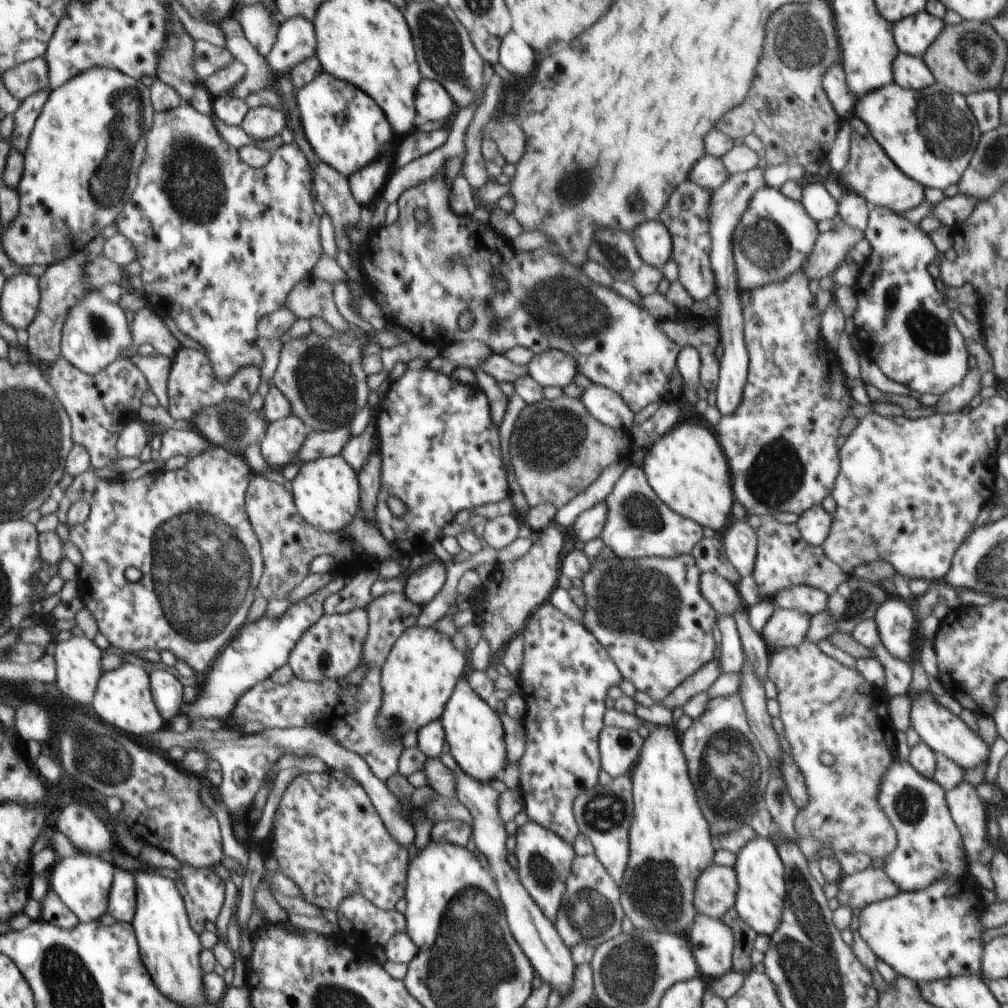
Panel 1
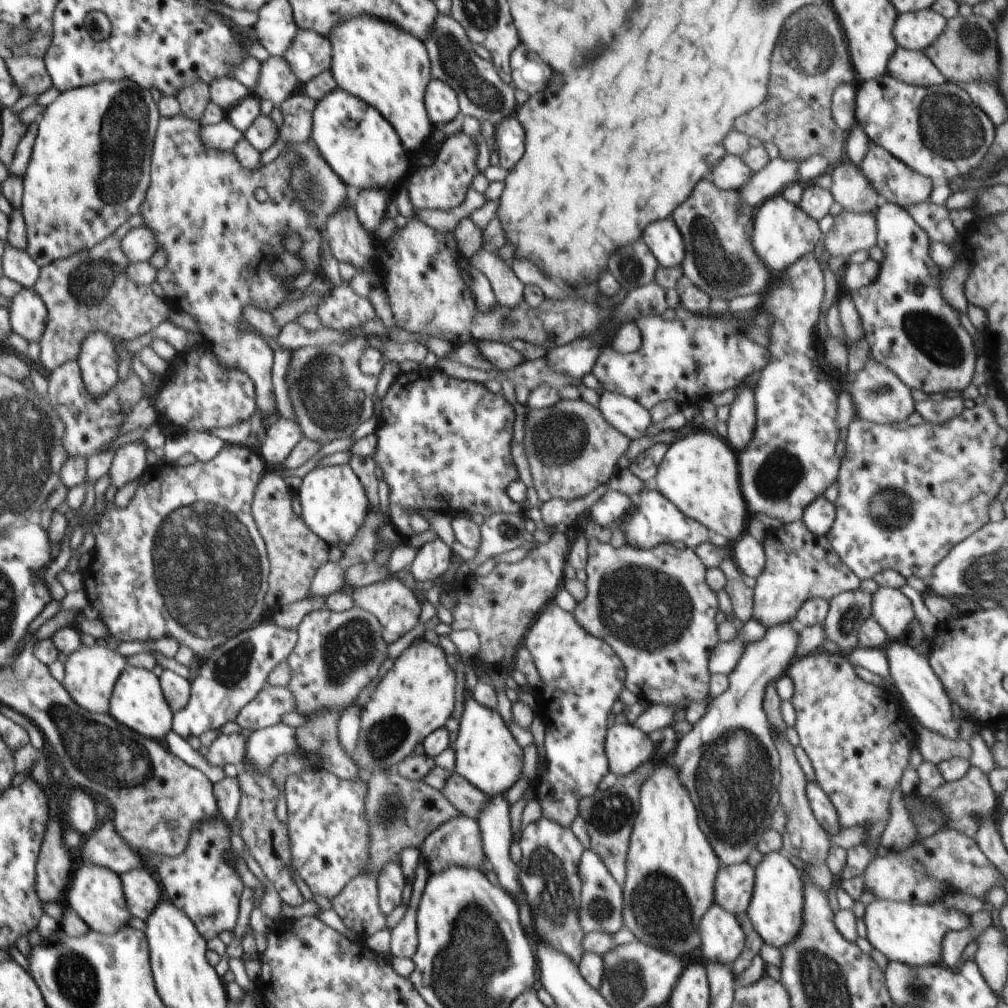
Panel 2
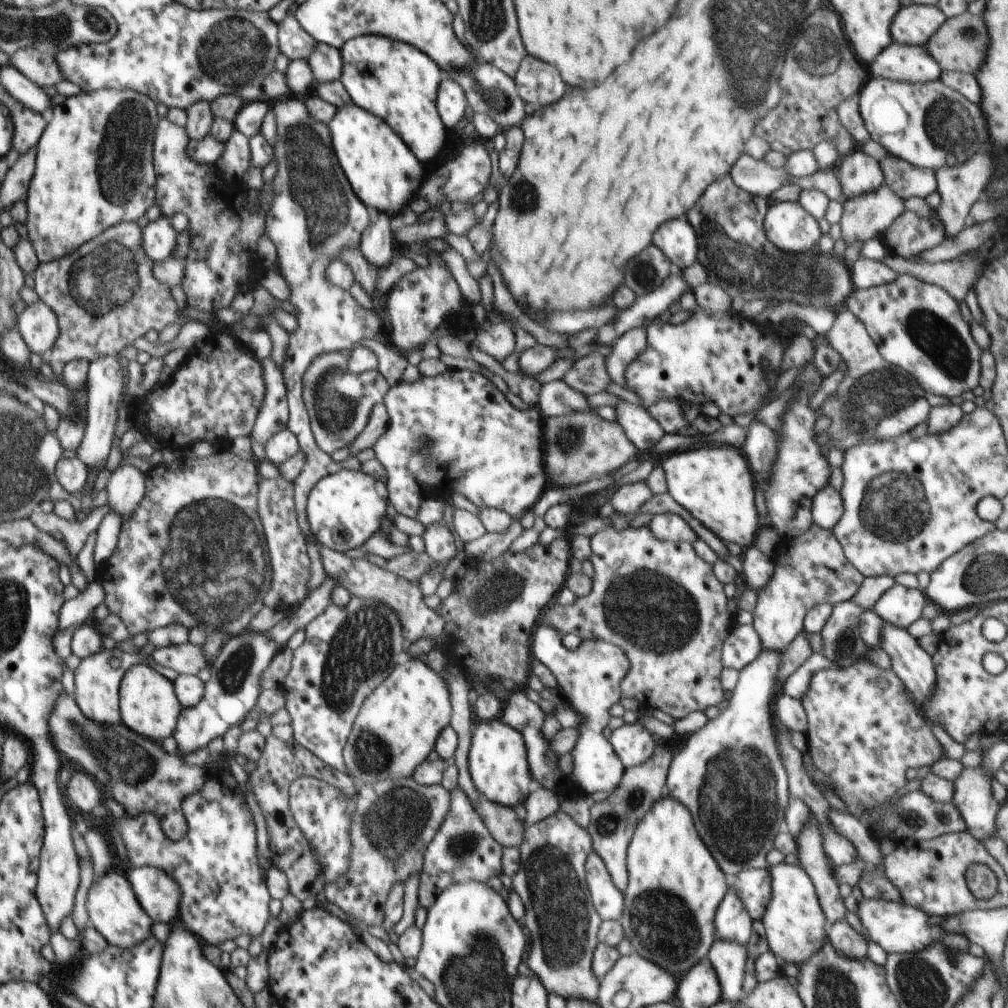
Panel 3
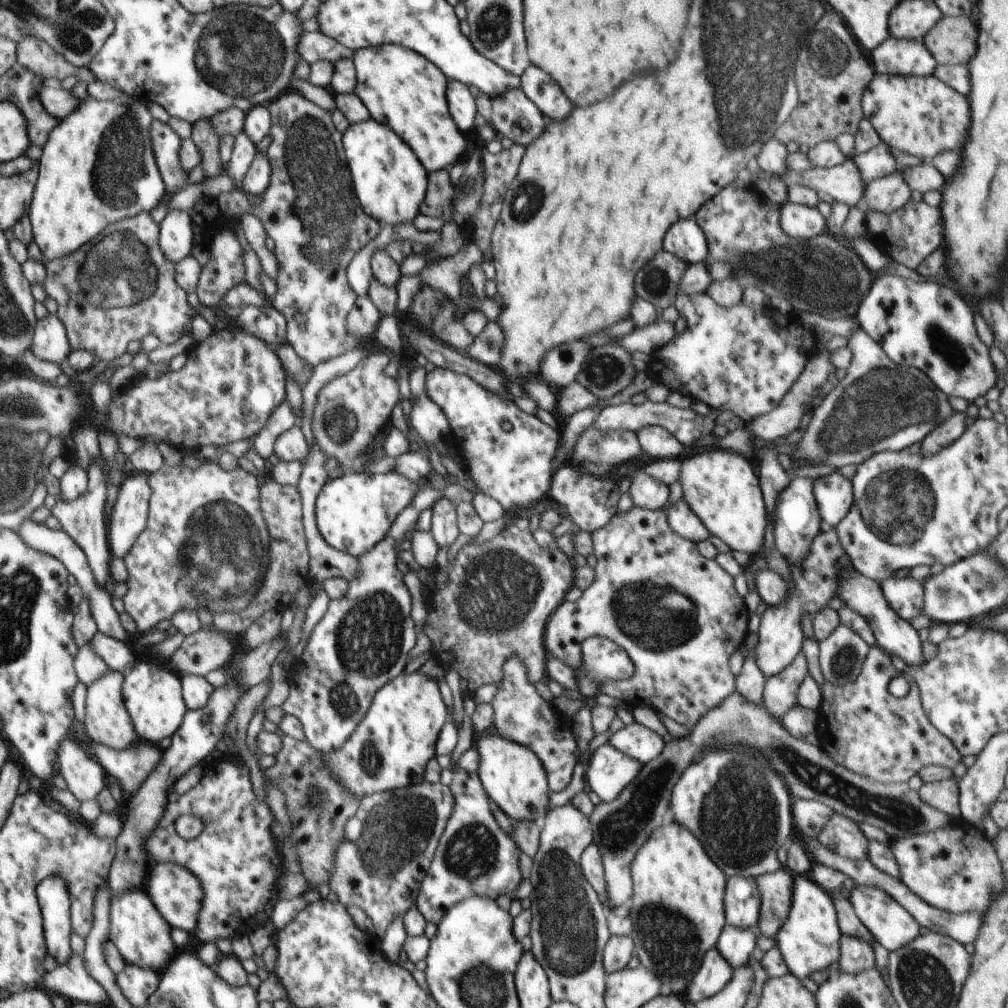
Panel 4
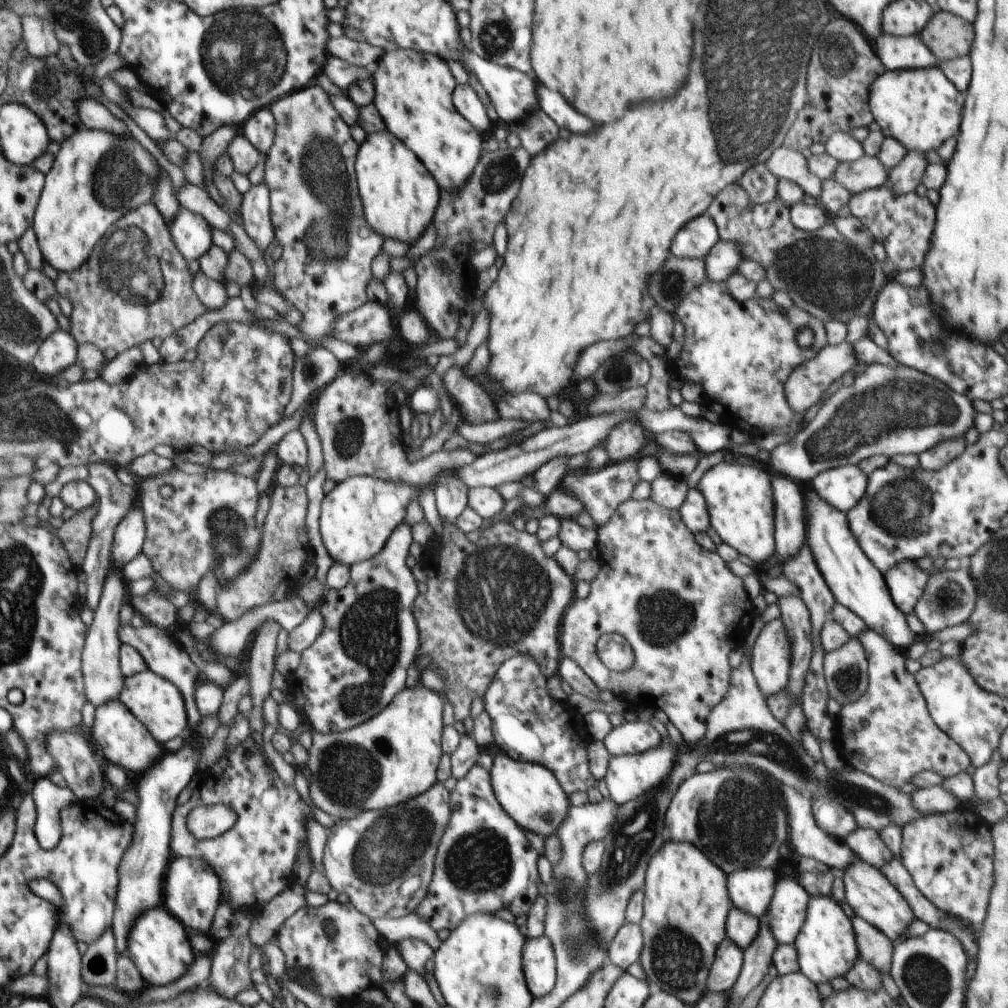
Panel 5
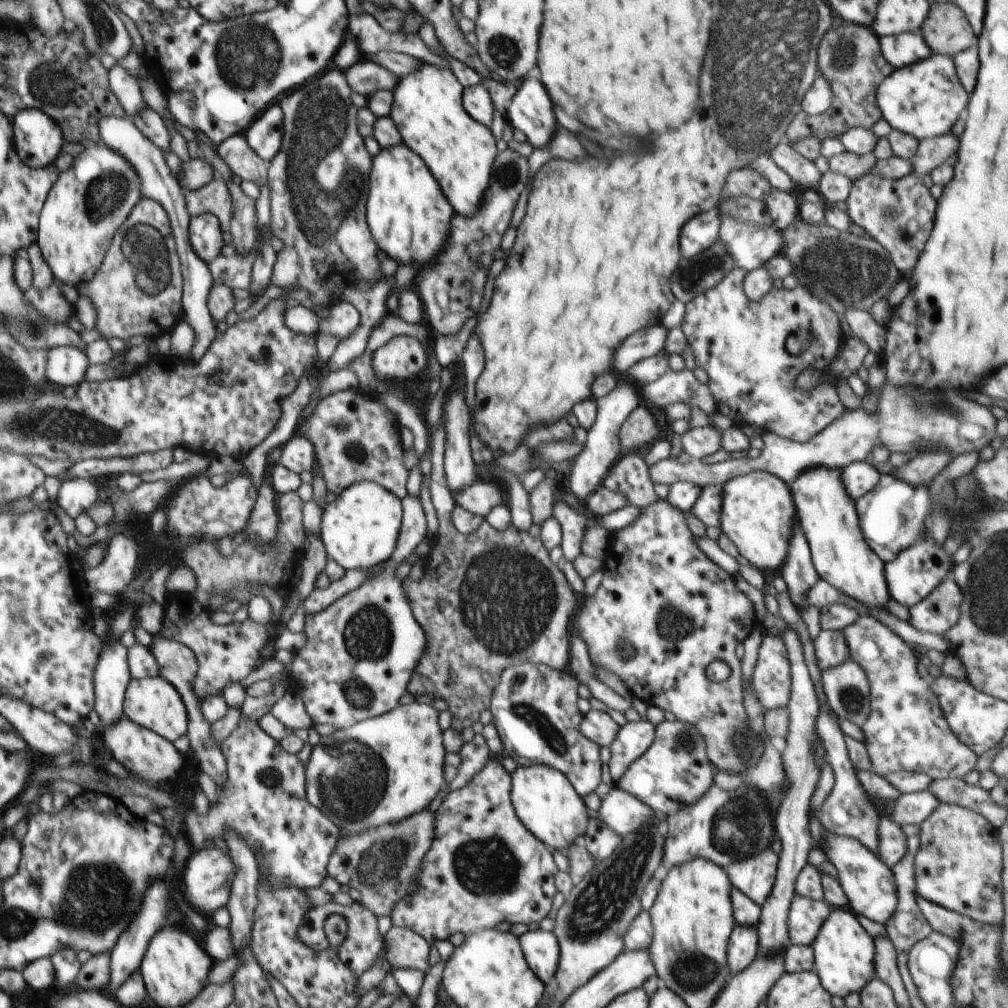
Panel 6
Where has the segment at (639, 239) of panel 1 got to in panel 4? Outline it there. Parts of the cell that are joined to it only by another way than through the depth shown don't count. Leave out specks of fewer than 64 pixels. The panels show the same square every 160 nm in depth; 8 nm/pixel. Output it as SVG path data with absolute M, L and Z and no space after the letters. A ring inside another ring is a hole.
M695 221L676 222L664 238L664 248L688 265L699 263L709 258L709 248L704 229Z

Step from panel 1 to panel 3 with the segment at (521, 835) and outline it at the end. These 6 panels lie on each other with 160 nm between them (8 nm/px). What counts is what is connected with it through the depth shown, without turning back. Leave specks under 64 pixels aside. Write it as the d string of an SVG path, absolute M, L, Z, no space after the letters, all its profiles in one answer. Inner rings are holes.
M562 809L527 825L522 844L521 867L513 876L514 891L522 900L531 948L525 959L528 968L549 993L565 999L581 999L596 1003L599 979L594 974L593 954L598 946L601 922L587 885L585 862L593 851L587 829L578 825Z

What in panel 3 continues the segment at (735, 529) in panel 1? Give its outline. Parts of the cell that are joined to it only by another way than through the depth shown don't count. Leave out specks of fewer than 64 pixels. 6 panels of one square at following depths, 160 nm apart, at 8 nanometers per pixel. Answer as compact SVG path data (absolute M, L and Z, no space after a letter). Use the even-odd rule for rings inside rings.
M756 546L745 549L741 554L743 578L752 590L764 588L774 574L775 564Z

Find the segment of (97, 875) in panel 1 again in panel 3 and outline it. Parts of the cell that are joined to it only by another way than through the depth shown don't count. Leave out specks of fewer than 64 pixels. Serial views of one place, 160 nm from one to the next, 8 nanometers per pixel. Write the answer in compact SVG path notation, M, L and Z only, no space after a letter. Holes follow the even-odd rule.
M110 870L98 881L94 880L87 897L89 922L110 945L130 950L153 936L153 919L146 914L124 871Z

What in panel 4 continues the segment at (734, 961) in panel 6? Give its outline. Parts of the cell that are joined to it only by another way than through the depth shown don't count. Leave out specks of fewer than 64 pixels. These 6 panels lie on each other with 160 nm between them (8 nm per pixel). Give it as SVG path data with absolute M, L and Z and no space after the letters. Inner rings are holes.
M714 947L706 952L698 972L693 976L683 1000L693 1003L713 997L720 992L732 978L733 970Z

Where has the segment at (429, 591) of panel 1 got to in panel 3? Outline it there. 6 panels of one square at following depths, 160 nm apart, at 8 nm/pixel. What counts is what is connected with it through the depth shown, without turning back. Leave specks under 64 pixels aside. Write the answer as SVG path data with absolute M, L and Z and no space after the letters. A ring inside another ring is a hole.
M437 522L425 527L422 538L425 542L425 551L435 561L448 564L455 556L456 540L445 522Z

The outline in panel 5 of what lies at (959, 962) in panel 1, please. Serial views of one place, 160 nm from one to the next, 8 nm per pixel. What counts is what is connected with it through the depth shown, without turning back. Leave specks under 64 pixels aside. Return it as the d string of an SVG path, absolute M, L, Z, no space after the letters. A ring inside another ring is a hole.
M856 856L851 865L845 868L843 881L845 884L844 902L850 905L856 916L875 926L893 942L906 938L909 924L915 917L914 913L906 899L880 869Z

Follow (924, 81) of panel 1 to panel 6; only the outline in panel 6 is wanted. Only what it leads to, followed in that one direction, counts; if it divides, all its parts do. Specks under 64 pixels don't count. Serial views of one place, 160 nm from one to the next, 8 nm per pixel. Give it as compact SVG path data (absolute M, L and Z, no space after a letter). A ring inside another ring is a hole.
M918 31L879 37L879 45L883 57L895 69L913 65L933 53Z

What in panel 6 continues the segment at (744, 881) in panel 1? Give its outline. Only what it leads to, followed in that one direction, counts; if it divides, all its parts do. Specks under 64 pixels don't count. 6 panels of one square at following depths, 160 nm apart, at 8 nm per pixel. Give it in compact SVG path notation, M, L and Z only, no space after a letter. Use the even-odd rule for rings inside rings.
M836 908L832 911L810 946L815 956L814 971L832 996L845 999L849 994L859 994L875 976L875 940L849 909Z

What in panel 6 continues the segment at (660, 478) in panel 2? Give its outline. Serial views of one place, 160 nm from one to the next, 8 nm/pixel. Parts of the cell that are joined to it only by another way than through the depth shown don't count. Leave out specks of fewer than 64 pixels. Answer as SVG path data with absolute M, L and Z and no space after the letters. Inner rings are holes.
M754 471L738 475L722 486L722 533L727 534L751 566L764 572L780 570L787 557L797 516L789 485L769 472Z

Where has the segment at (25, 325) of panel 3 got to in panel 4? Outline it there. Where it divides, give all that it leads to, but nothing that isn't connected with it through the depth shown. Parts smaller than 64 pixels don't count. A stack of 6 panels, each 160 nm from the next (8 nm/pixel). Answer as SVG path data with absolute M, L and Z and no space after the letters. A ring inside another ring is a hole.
M49 314L48 317L38 320L30 350L41 361L61 363L67 360L73 350L68 331L61 319L55 314Z

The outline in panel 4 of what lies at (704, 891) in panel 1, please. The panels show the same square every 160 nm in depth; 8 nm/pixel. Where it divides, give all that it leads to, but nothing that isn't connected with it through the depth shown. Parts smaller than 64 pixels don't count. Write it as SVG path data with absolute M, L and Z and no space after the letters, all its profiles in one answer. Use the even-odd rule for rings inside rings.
M787 869L755 877L761 896L757 932L766 938L777 937L780 927L786 922L791 909L794 875Z

